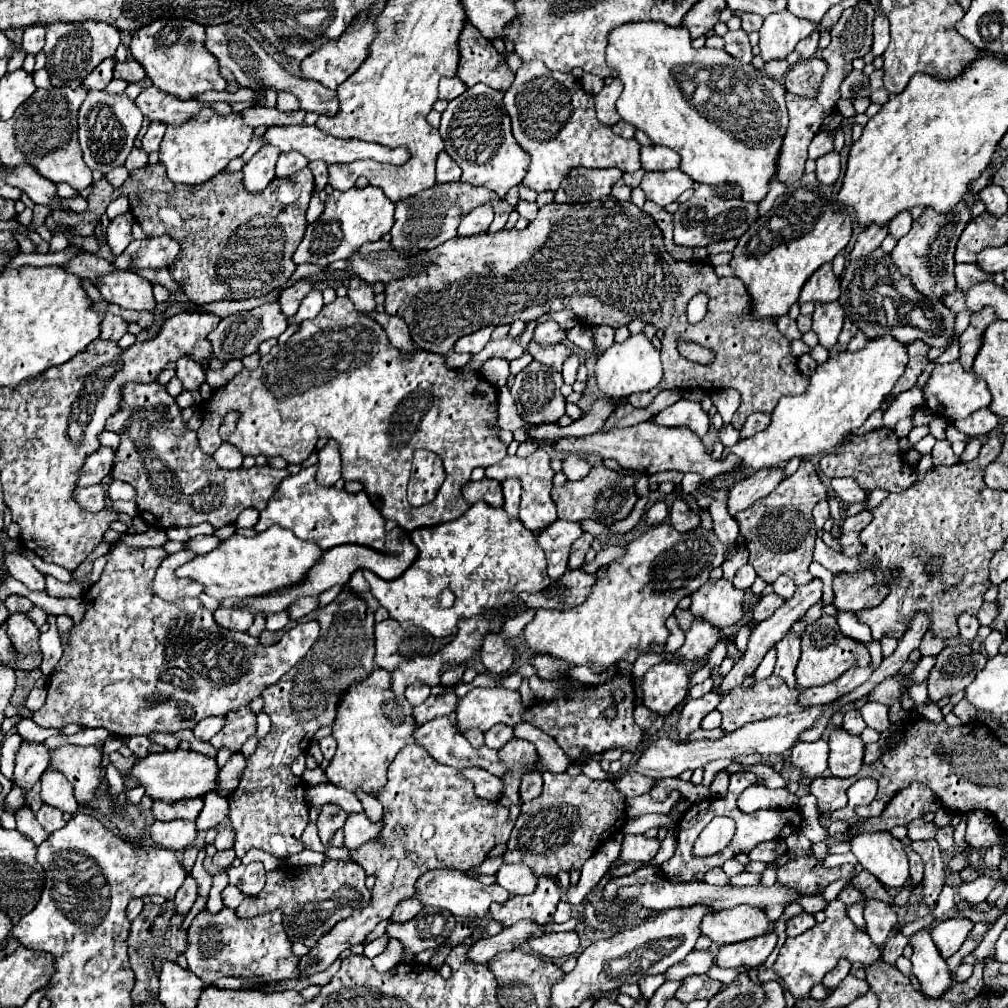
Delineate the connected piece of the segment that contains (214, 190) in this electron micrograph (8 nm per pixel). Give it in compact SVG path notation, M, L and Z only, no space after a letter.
M161 163L147 165L133 171L119 189L113 189L107 179L93 183L87 211L75 215L67 211L53 211L47 217L47 229L55 231L59 225L69 225L81 235L93 235L97 217L105 213L107 205L119 195L127 195L131 203L129 207L147 237L171 235L179 241L181 251L169 271L191 303L203 305L221 299L261 297L281 287L295 271L291 255L307 227L305 211L315 191L311 171L305 167L291 179L301 185L301 195L295 203L283 205L277 201L279 179L273 179L259 193L247 193L241 187L239 171L221 173L203 185L187 187L183 183L169 181Z

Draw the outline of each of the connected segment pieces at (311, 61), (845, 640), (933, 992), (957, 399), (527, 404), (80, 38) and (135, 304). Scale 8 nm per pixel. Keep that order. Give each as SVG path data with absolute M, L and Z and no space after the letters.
M377 1L377 7L371 9L371 17L369 17L367 23L349 25L347 31L345 31L337 41L331 41L331 43L327 43L327 45L323 45L319 51L315 51L313 55L305 57L305 59L301 61L301 73L303 73L303 77L305 77L305 79L315 79L315 81L319 81L321 85L325 85L325 87L329 87L329 89L337 89L337 85L341 85L349 75L353 75L353 73L359 69L359 65L363 63L363 59L367 57L367 47L369 47L371 39L375 37L375 27L373 27L373 23L375 23L377 13L379 13L383 7L385 7L385 3L379 3L379 1Z
M819 617L811 625L807 625L801 637L801 659L799 659L795 677L797 677L797 685L801 689L807 689L817 685L827 685L839 679L843 671L851 667L867 667L869 663L871 663L871 655L865 643L857 643L857 641L851 641L851 637L845 637L839 631L835 617Z
M919 929L909 935L909 945L913 947L913 975L921 981L921 991L927 997L941 997L941 993L951 985L951 973L945 959L939 955L929 929Z
M959 361L937 365L927 385L923 387L923 395L925 395L925 407L933 415L941 415L951 421L965 419L973 411L991 405L991 391L987 391L987 383L983 383L983 379L979 379L973 371L965 371Z
M533 361L515 375L511 395L521 419L541 425L557 423L565 415L565 397L561 395L561 373Z
M83 21L83 23L53 23L47 27L47 43L43 47L47 55L45 69L49 71L53 87L81 87L87 73L91 73L103 59L113 57L119 45L119 31L107 23Z
M117 269L107 275L99 275L95 281L101 297L107 303L115 303L121 309L135 309L135 311L151 311L155 313L155 299L153 299L153 285L139 277L133 271Z

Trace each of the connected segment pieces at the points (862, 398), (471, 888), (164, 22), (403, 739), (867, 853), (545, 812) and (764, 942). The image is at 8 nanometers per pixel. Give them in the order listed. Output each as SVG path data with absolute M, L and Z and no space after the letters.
M891 335L869 339L869 343L855 353L841 351L835 357L829 357L811 375L807 393L799 397L783 397L771 413L771 423L763 431L737 443L741 467L759 471L767 467L783 467L793 457L807 459L819 453L839 451L847 437L859 429L875 409L879 409L905 367L905 345Z
M435 869L423 873L423 877L417 881L415 887L415 897L423 903L423 907L439 907L447 909L457 917L483 917L489 911L489 905L495 903L505 903L509 899L509 893L501 885L483 885L475 877L469 877L463 871L445 871L445 869Z
M157 19L147 27L141 27L131 39L131 55L143 65L151 83L169 95L179 99L193 99L209 89L225 91L227 81L219 75L219 63L215 55L203 47L205 27L187 19Z
M375 667L367 679L351 683L351 687L341 695L337 717L333 723L333 737L337 741L337 751L325 769L331 783L355 791L363 787L365 793L381 791L387 783L387 767L393 757L407 743L413 743L415 721L411 717L409 703L393 703L395 693L391 691L391 673Z
M889 831L861 833L851 841L851 853L863 869L875 875L885 887L899 889L909 879L909 859L905 845Z
M569 773L543 775L543 793L529 803L521 805L521 815L515 821L505 863L523 863L539 875L557 877L561 871L581 871L583 863L611 837L623 823L625 797L613 787L611 781L593 781L583 773L571 777Z
M767 933L767 935L747 939L747 941L741 941L741 943L723 945L719 949L715 961L723 969L739 969L739 967L755 969L771 955L775 943L777 943L777 935Z

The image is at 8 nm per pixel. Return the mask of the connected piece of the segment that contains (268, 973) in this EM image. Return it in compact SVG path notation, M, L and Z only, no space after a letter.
M223 907L219 913L201 909L187 931L187 939L187 965L205 983L215 983L225 975L263 977L265 981L293 979L297 975L299 957L291 953L291 939L283 931L283 911L243 919L231 907Z

